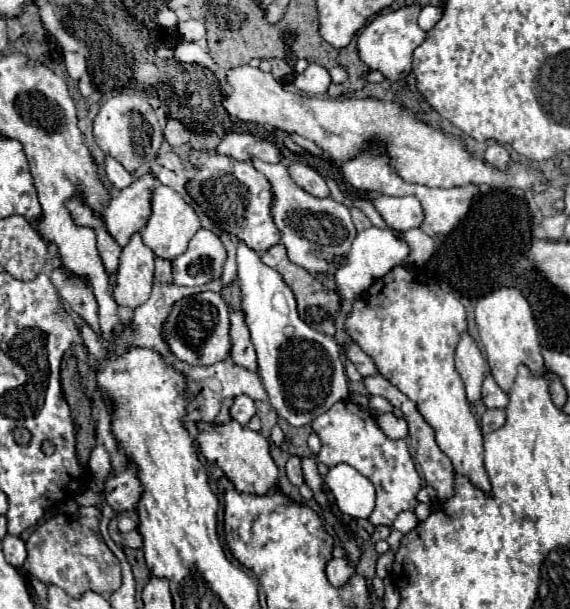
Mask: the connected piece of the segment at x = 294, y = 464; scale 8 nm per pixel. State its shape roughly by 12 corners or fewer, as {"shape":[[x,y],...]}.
{"shape":[[291,456],[287,462],[287,478],[293,486],[303,484],[301,460]]}

